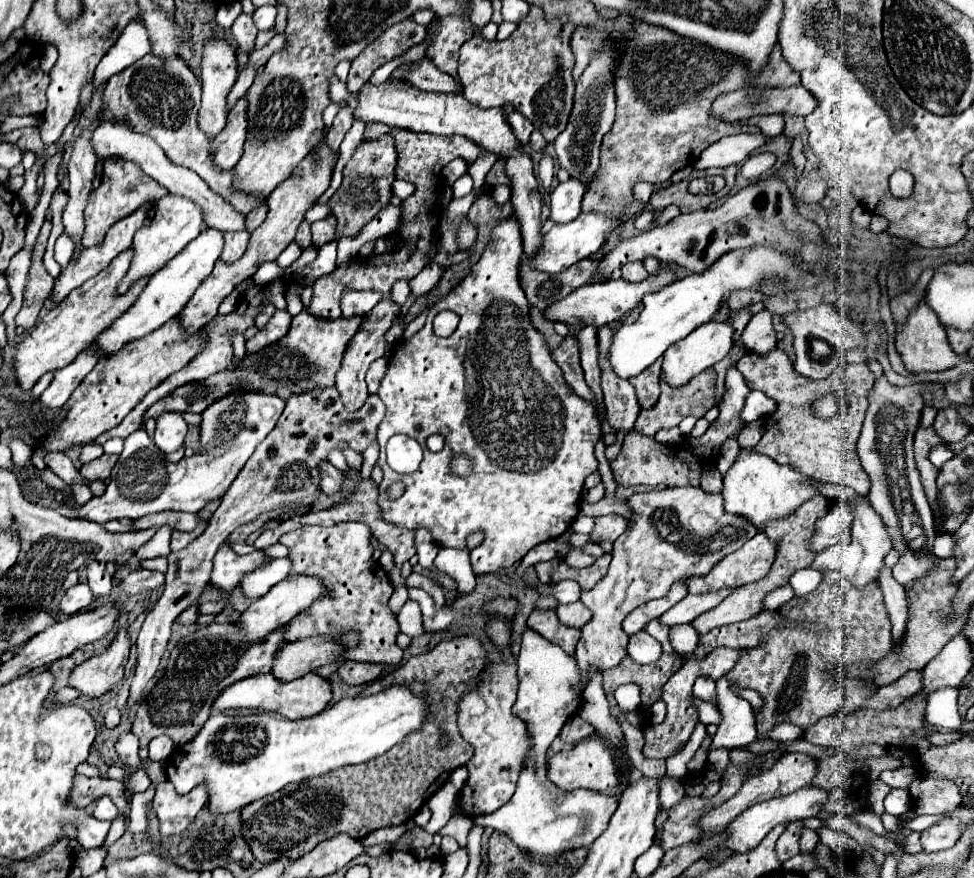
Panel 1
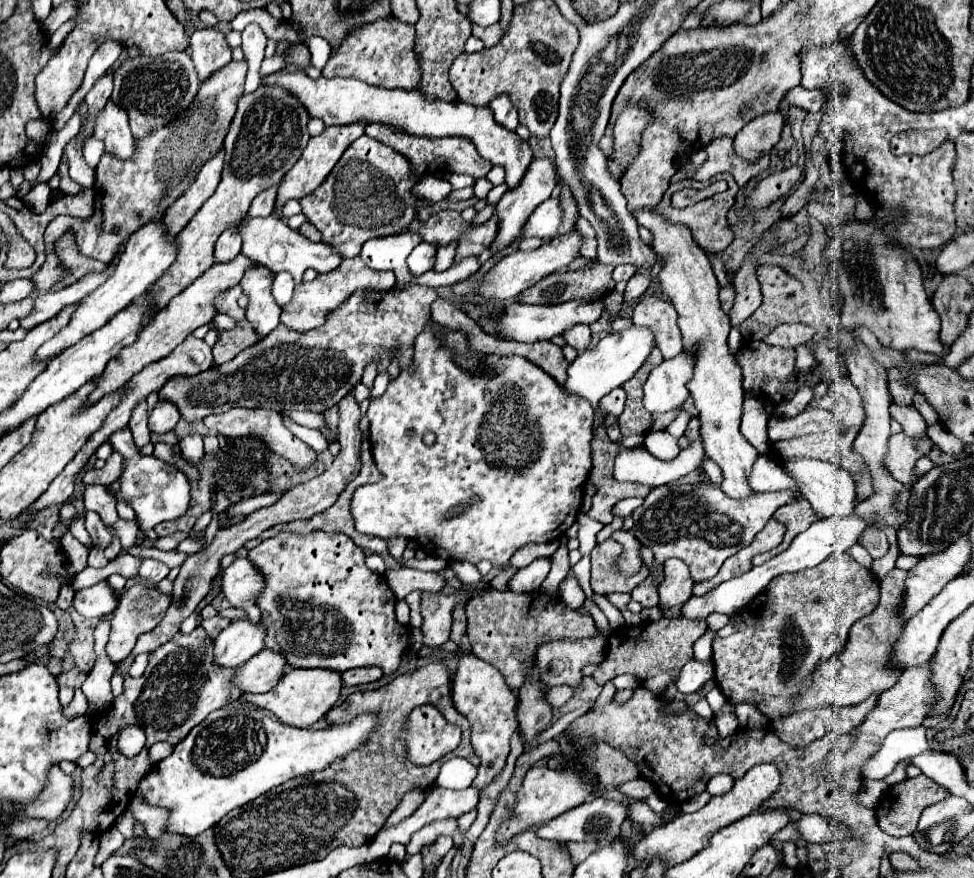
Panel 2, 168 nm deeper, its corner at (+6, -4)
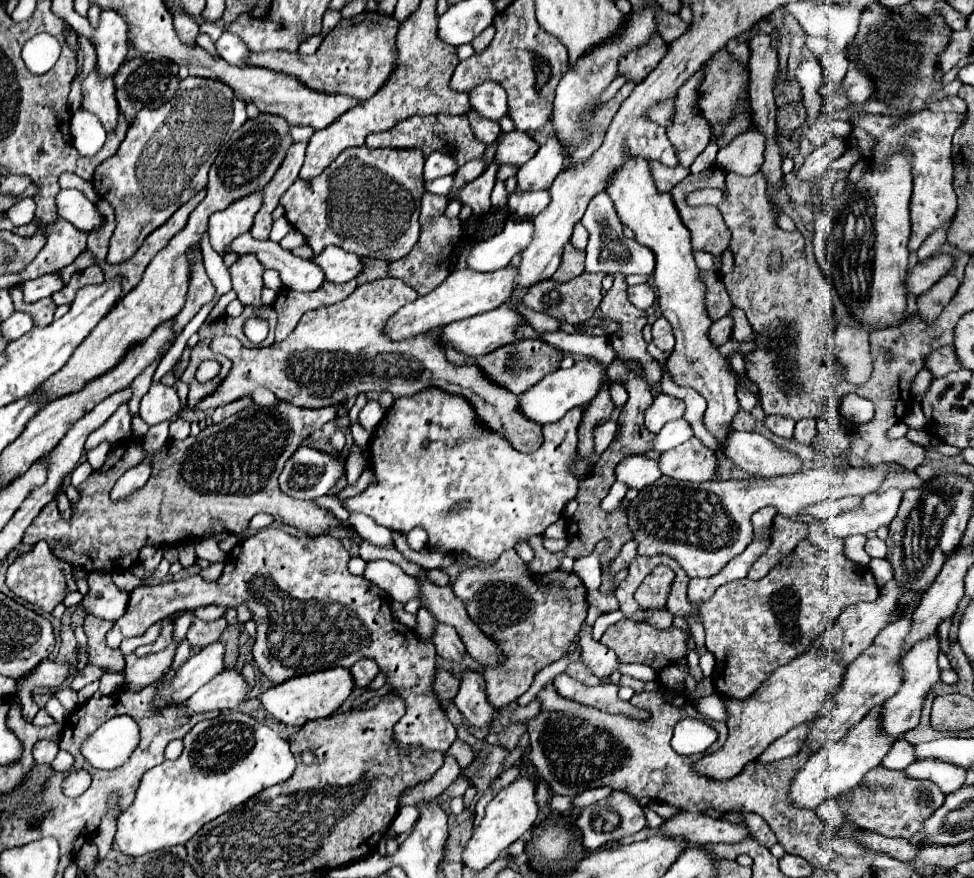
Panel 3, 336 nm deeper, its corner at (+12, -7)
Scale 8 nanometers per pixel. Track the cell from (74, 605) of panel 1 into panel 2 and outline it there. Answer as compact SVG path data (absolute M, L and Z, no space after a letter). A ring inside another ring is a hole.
M106 581L76 591L72 599L72 607L84 617L102 617L114 611L116 605L118 605L118 597Z

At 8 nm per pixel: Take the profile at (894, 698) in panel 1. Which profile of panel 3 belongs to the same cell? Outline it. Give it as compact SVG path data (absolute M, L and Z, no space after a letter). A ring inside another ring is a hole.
M800 724L792 730L788 730L782 738L774 740L756 760L762 762L762 764L770 764L770 762L776 762L776 760L782 760L782 758L788 758L788 756L794 756L800 752L802 744L804 744L804 736L808 734L808 724Z

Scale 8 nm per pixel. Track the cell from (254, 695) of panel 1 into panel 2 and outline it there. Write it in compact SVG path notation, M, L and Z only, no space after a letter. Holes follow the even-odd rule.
M292 669L282 677L282 681L272 691L242 693L240 701L272 711L286 725L312 727L320 717L324 717L336 705L340 689L342 689L340 673L326 669Z

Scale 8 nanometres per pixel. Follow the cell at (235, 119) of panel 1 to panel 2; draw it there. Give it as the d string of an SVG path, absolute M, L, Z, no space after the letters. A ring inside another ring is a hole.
M220 147L220 151L202 165L194 183L168 209L170 229L174 229L174 233L180 233L186 227L186 223L194 217L194 213L204 205L204 201L216 191L222 169L224 169L224 147Z

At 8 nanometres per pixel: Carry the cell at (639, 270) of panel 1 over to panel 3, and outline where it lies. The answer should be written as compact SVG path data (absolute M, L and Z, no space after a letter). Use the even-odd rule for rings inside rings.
M638 284L628 288L628 296L632 304L640 310L648 310L656 302L656 290L650 284Z

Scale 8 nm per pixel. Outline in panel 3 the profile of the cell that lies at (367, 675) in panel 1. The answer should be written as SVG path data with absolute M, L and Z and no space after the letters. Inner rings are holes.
M362 658L362 660L358 660L358 662L350 668L350 672L352 672L352 676L354 676L356 686L358 686L358 688L364 688L364 686L368 686L368 684L374 680L374 676L378 674L378 666L376 666L376 662L374 662L372 658Z

